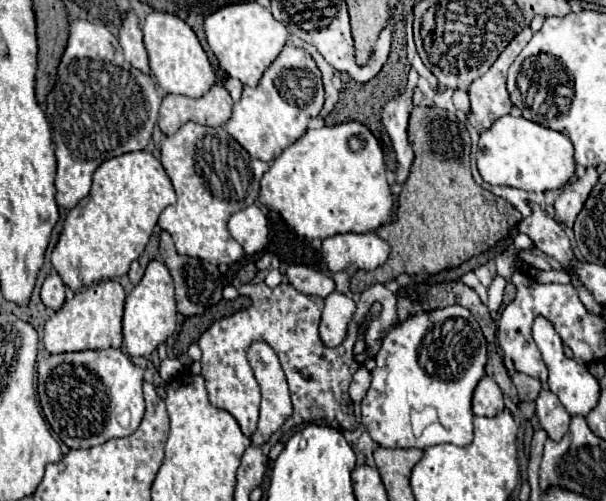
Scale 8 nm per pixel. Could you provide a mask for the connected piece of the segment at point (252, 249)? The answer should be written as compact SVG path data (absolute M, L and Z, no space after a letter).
M251 204L241 212L235 212L229 218L227 228L247 254L261 252L269 242L269 220L255 204Z

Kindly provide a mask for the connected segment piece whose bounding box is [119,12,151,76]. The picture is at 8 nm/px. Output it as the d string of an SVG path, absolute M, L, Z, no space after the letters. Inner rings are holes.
M129 12L127 20L123 22L121 26L121 32L119 32L119 44L125 52L125 60L151 76L151 68L149 68L149 56L147 56L147 50L145 50L145 44L143 44L143 34L137 26L137 16L133 12Z

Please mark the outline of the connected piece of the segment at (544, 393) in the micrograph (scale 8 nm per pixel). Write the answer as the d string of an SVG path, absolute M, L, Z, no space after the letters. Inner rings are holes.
M541 390L535 404L537 404L539 424L549 434L551 440L559 442L563 434L569 430L569 420L571 420L569 412L561 406L561 402L551 390Z

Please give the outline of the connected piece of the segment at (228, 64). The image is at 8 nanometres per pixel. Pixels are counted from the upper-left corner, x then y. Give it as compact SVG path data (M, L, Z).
M257 2L229 4L205 20L207 42L219 60L219 66L231 76L247 86L257 86L263 72L273 64L287 42L287 28L277 22L271 10L259 6Z

